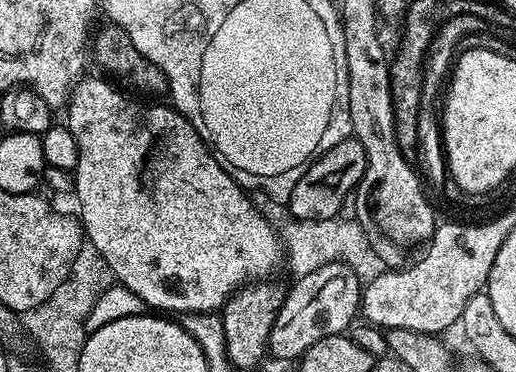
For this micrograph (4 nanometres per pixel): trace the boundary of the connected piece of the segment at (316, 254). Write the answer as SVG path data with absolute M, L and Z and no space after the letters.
M357 219L342 220L295 220L289 221L290 225L284 232L284 256L290 260L290 268L295 277L304 274L312 274L312 270L320 270L320 266L329 264L347 264L357 274L358 279L365 282L376 278L382 271L384 265L374 248L374 243L368 238Z

